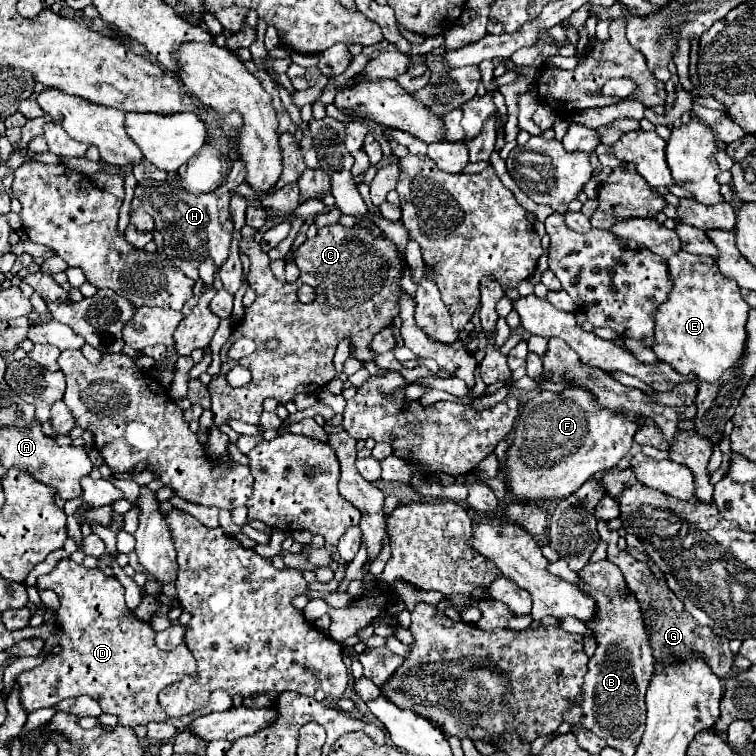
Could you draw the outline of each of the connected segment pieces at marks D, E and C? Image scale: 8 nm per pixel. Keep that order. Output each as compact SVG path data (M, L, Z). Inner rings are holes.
M65 558L53 568L53 572L37 578L37 588L49 588L59 596L61 608L57 618L65 636L61 638L63 650L59 654L49 656L41 666L25 670L17 676L19 700L27 712L55 706L65 698L87 694L99 702L103 712L117 714L119 724L123 726L171 722L177 730L183 730L195 718L231 708L231 696L217 690L202 710L181 718L169 718L163 712L157 702L159 690L181 680L183 676L193 674L195 660L187 644L179 644L171 652L157 648L153 628L147 622L137 620L125 606L125 590L119 580L105 576L99 568L85 568L83 564L75 564L71 558Z
M683 250L667 262L673 290L669 292L669 300L661 304L655 314L653 352L679 374L695 374L699 382L713 384L745 356L749 306L741 298L739 286L721 276L715 260L709 260L709 256L693 256Z
M331 224L319 228L317 234L305 240L301 250L295 252L295 264L299 266L301 276L309 276L309 286L315 290L315 300L311 304L301 304L297 300L297 288L303 284L301 278L293 284L277 282L269 268L269 256L253 238L243 238L239 248L251 260L247 278L251 288L257 292L257 300L245 310L243 320L233 328L231 338L221 348L221 374L213 376L207 386L213 402L213 426L209 428L207 442L203 446L209 460L227 468L233 464L233 460L227 450L229 438L219 430L221 424L229 424L229 420L259 424L263 400L275 398L285 406L287 402L293 402L303 388L305 394L313 394L323 388L337 376L333 356L341 340L349 340L353 344L353 358L361 362L375 360L369 344L373 336L391 326L393 318L397 316L395 300L401 290L399 280L403 272L403 260L399 258L399 252L391 240L385 236L373 238L361 226L345 228L341 224ZM303 248L309 248L309 252ZM237 338L251 338L257 344L257 350L235 362L227 352ZM271 338L279 342L275 350L265 346ZM233 364L243 364L251 370L253 378L247 386L233 388L227 384L225 372L231 370Z

